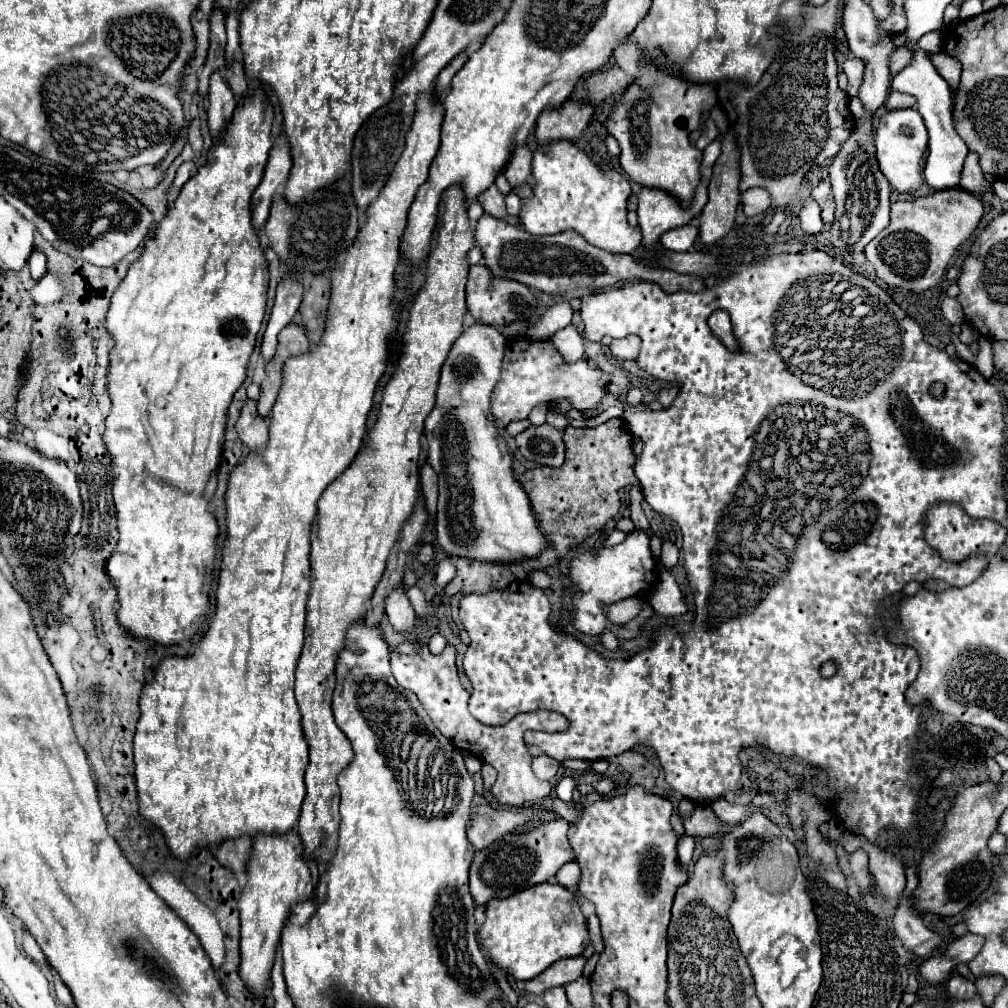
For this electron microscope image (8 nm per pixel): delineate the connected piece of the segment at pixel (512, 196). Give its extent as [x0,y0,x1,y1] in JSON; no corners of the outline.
[506,189,522,215]

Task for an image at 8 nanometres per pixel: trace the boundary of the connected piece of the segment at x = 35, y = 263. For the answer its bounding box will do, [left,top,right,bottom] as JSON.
[28,249,46,279]

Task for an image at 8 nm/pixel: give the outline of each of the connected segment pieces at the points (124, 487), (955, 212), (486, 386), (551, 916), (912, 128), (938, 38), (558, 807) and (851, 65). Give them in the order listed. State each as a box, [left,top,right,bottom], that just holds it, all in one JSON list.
[[104,91,274,647],[864,189,982,293],[426,323,550,563],[478,883,588,981],[876,109,928,193],[904,31,942,53],[554,788,582,823],[842,57,864,97]]

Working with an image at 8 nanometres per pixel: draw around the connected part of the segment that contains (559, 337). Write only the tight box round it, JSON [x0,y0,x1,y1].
[550,325,584,365]

